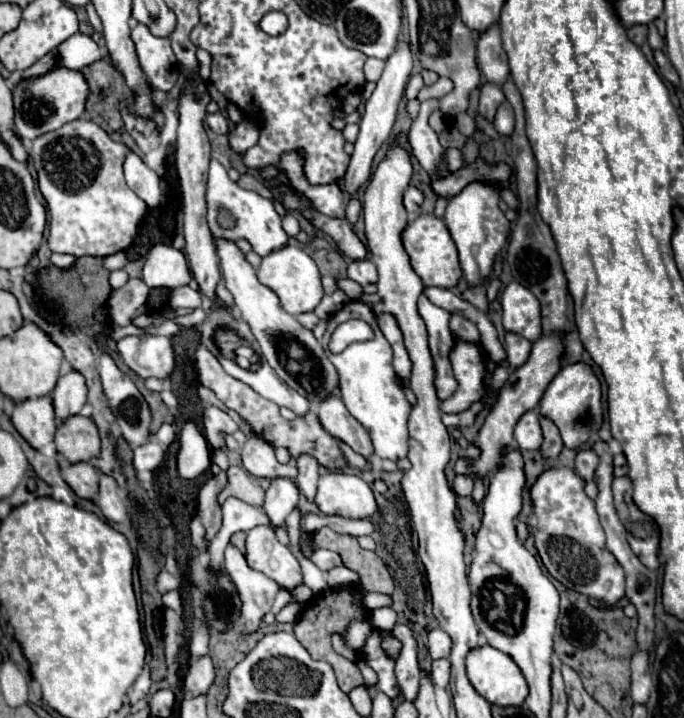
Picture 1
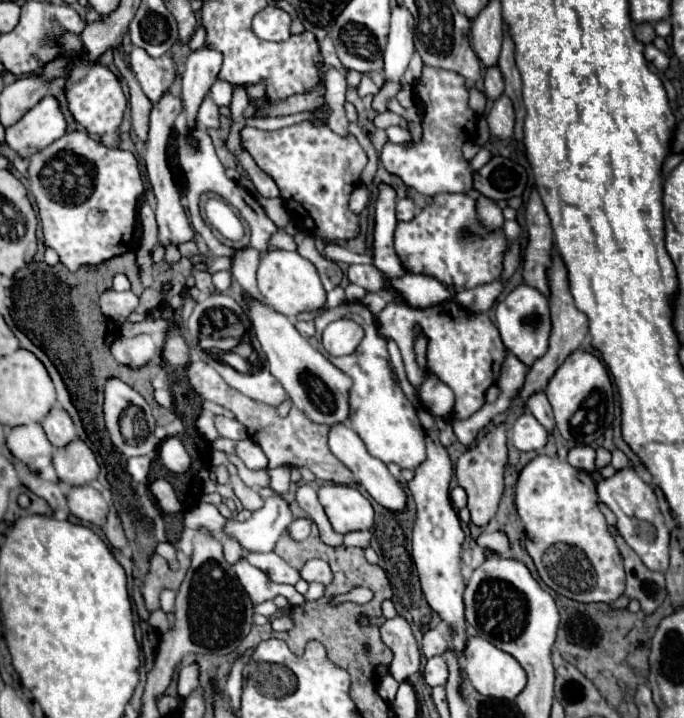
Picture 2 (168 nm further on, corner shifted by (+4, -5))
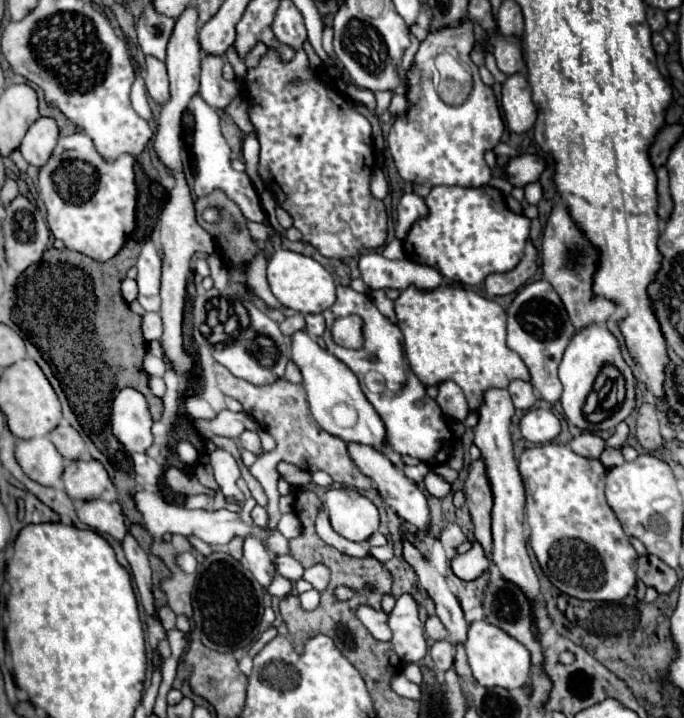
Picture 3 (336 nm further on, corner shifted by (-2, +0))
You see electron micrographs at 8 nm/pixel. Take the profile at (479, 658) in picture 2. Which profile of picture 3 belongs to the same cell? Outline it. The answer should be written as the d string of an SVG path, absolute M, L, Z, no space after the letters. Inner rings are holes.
M486 620L470 624L466 638L466 654L468 654L470 670L476 682L482 686L500 686L506 690L514 690L514 688L522 688L528 682L530 652L524 648L524 644L516 642L516 638L504 634L504 630L492 626Z

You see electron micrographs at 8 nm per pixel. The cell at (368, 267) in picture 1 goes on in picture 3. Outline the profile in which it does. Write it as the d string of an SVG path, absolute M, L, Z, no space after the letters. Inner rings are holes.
M380 252L362 254L358 264L362 280L372 290L380 288L406 290L408 286L432 290L442 284L442 274L438 270L432 270L430 266L422 266L410 260L388 260Z

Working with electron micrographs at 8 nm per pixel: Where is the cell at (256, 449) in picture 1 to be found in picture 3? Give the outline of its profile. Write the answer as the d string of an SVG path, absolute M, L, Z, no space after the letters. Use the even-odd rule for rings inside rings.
M244 430L244 434L240 434L240 446L254 452L254 454L260 454L262 448L260 448L260 436L252 430Z

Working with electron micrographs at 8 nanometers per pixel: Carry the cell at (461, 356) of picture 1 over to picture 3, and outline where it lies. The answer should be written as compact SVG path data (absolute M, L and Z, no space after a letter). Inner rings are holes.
M410 286L402 290L396 304L396 318L398 326L404 334L404 350L410 362L412 372L420 378L422 384L434 386L446 380L456 382L470 404L476 410L482 404L482 394L488 388L508 388L512 380L526 380L530 382L530 372L522 358L506 346L506 312L496 302L490 300L474 290L464 290L464 286L438 286L434 290L418 290Z

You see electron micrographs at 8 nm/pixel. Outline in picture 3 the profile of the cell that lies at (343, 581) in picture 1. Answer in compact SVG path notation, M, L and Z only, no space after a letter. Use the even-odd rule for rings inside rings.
M316 590L300 594L300 604L304 610L314 610L318 606L318 602L320 602L320 594Z

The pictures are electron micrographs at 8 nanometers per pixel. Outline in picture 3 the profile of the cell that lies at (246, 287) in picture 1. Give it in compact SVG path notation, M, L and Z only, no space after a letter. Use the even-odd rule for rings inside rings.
M296 332L290 338L290 352L292 362L300 368L304 376L304 388L308 394L310 410L316 422L332 436L338 436L346 444L366 444L376 450L382 450L386 444L386 428L382 418L376 414L374 406L364 396L358 378L354 376L348 366L344 366L336 356L322 350L306 332Z

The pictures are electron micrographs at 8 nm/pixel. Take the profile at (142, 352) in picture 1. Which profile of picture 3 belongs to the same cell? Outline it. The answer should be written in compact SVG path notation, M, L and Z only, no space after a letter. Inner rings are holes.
M152 312L144 314L144 318L142 318L142 334L144 334L146 342L158 340L162 336L162 318L160 318L160 314L152 314Z

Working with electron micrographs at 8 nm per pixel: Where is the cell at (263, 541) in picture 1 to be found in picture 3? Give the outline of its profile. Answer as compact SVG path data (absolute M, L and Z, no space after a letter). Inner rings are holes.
M276 556L274 560L276 560L274 564L276 564L278 572L280 572L284 578L288 578L288 580L292 580L292 582L296 582L296 580L302 578L304 568L302 568L300 562L294 560L292 556Z

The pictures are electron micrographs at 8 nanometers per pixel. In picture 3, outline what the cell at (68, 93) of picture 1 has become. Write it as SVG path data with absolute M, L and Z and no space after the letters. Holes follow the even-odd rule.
M40 118L36 120L30 130L26 132L20 152L24 160L36 168L42 168L44 162L52 156L52 150L58 142L58 126L52 118Z

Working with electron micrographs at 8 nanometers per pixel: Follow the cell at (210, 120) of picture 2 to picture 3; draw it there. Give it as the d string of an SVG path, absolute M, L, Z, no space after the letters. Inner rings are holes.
M202 54L202 72L200 72L200 96L214 108L226 108L236 96L236 82L222 78L222 56Z

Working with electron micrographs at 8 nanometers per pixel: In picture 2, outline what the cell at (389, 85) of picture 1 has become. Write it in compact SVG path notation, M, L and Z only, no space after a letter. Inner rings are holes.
M404 7L392 9L392 23L388 45L384 51L384 79L386 81L402 81L404 71L414 55L414 19Z

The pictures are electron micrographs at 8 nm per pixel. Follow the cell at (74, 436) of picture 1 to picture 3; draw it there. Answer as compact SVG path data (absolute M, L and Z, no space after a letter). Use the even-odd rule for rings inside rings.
M96 460L70 462L64 470L64 488L72 500L96 500L102 496L110 478L104 466Z

